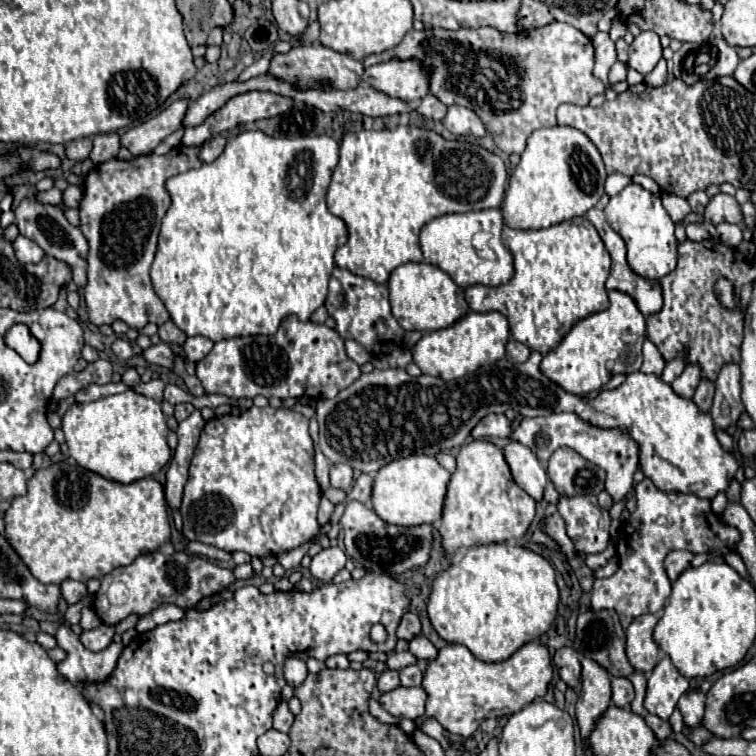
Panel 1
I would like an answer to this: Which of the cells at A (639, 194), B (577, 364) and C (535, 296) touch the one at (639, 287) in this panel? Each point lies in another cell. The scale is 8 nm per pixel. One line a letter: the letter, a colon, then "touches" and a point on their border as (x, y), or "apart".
A: touches (625, 250)
B: touches (632, 299)
C: touches (604, 247)

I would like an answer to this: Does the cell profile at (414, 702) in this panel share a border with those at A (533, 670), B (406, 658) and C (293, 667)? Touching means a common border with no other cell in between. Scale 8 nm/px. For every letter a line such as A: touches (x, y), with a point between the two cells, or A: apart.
A: touches (426, 699)
B: apart
C: apart

